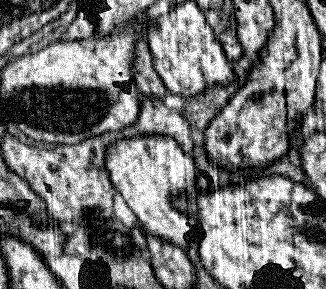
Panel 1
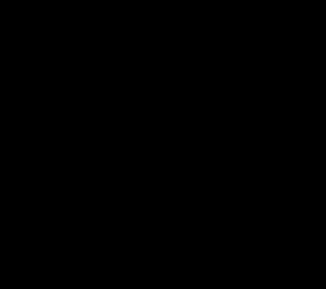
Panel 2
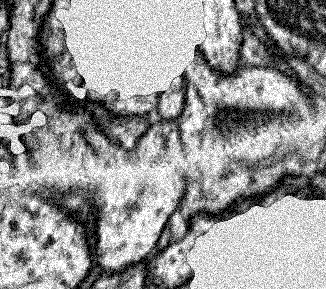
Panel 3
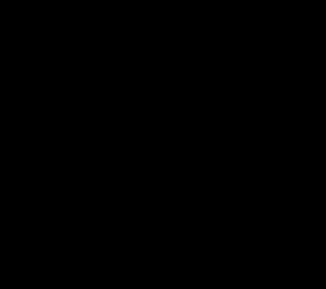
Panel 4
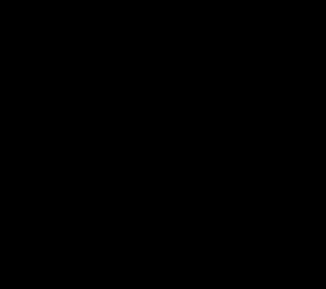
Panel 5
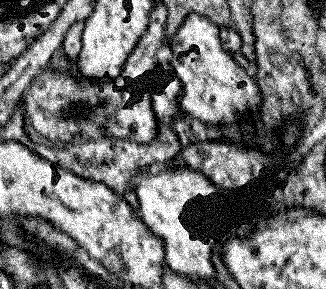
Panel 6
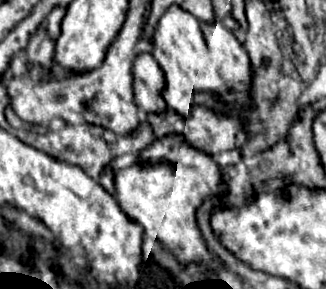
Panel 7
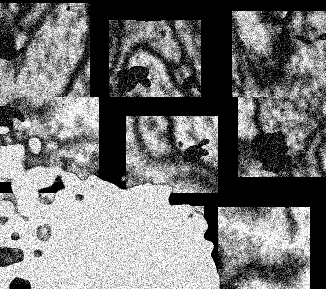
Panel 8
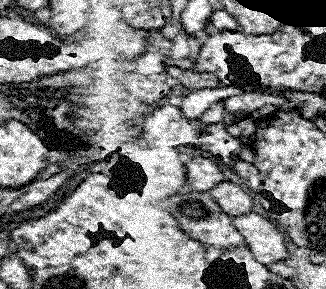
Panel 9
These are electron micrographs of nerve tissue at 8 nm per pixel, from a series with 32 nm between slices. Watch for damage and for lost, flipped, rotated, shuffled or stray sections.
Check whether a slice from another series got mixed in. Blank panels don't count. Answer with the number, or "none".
9

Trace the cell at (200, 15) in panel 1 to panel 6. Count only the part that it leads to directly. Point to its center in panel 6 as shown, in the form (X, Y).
(216, 90)

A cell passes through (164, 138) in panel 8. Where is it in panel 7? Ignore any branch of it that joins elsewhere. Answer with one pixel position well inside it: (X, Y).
(149, 79)

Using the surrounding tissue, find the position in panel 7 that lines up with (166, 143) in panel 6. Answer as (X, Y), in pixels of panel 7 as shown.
(143, 131)

